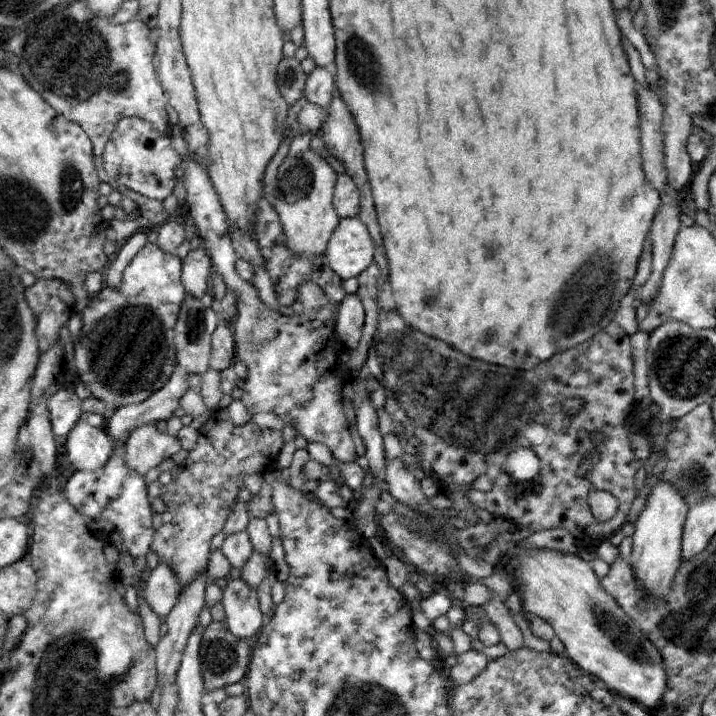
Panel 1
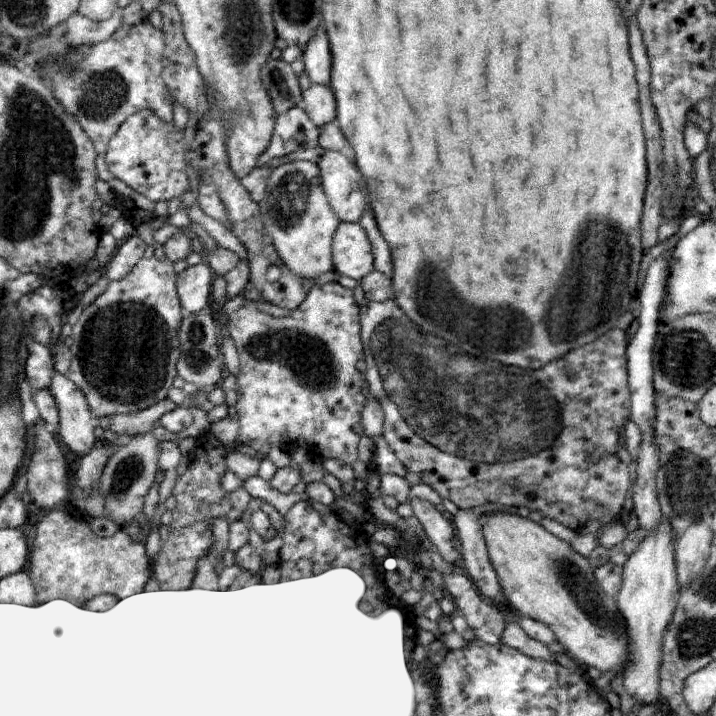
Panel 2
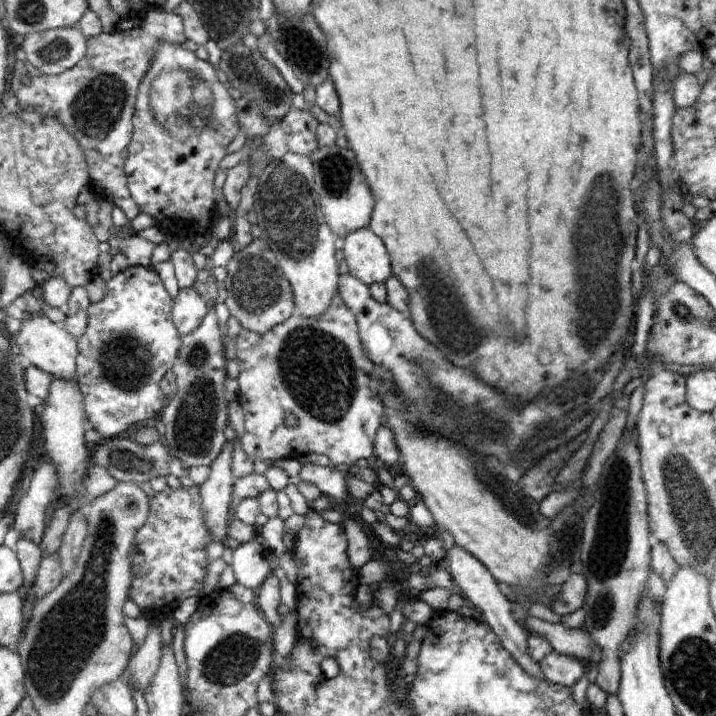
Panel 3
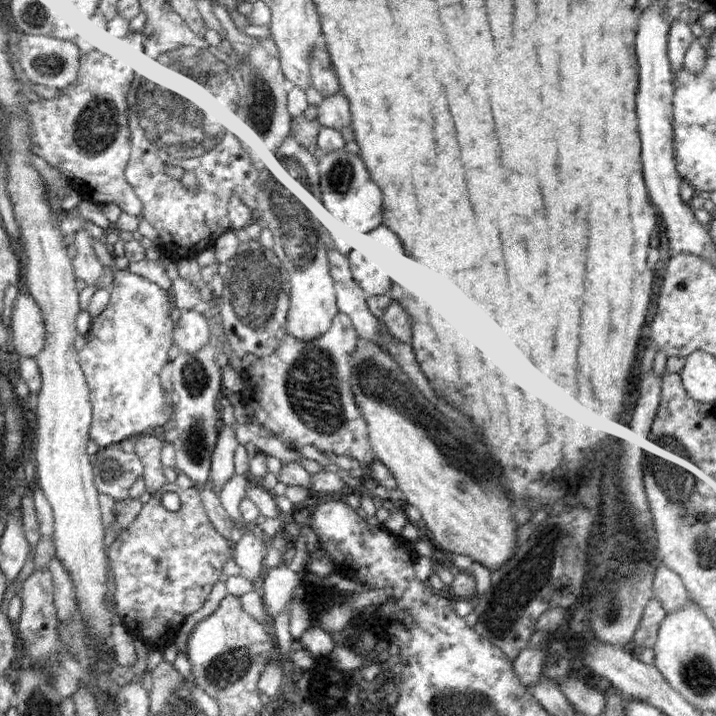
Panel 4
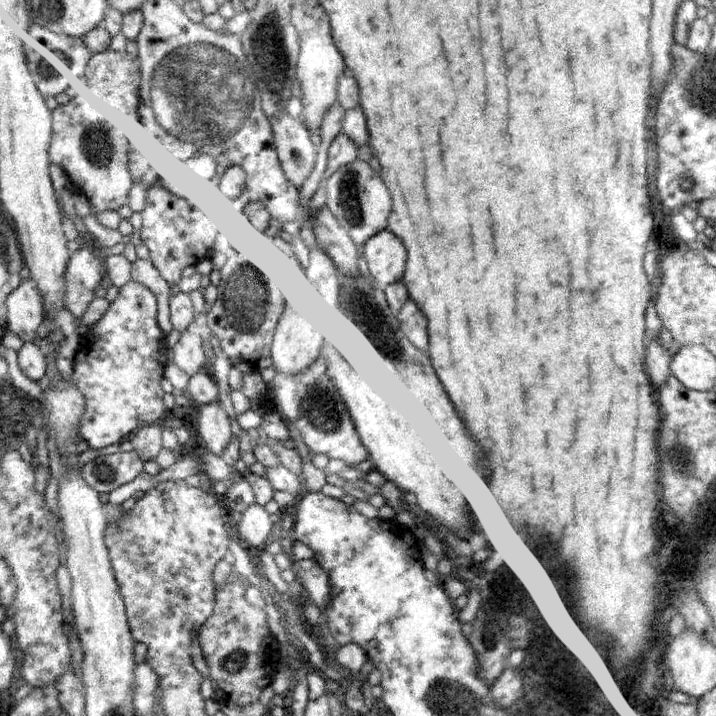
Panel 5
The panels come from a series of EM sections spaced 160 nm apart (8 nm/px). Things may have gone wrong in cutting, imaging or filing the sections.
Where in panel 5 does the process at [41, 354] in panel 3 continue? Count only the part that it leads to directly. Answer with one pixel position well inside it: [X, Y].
[25, 306]

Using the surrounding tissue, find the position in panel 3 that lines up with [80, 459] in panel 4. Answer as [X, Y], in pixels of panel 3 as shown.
[85, 452]

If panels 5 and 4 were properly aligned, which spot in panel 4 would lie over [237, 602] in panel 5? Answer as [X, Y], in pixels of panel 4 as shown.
[235, 607]

